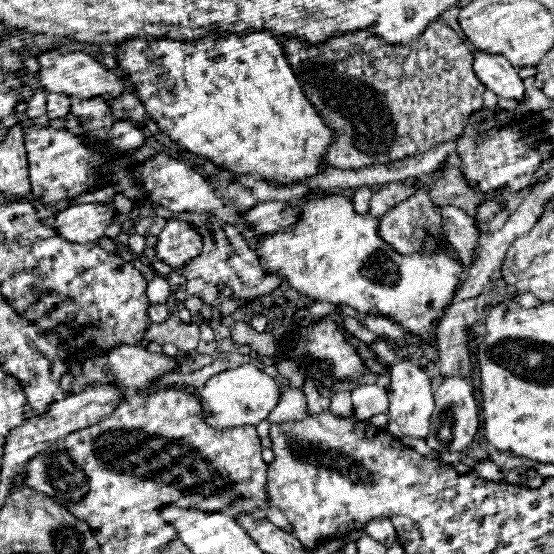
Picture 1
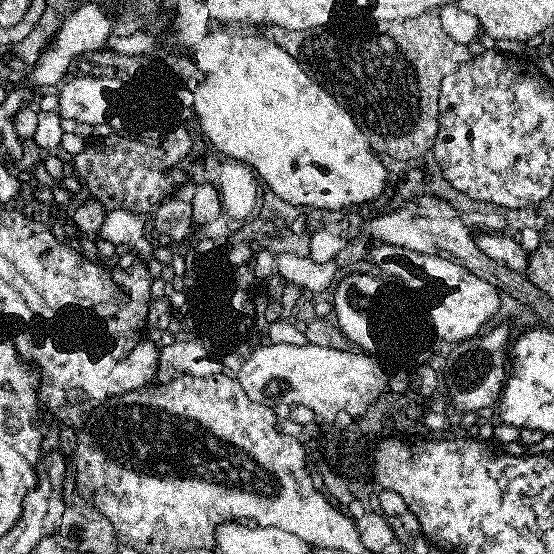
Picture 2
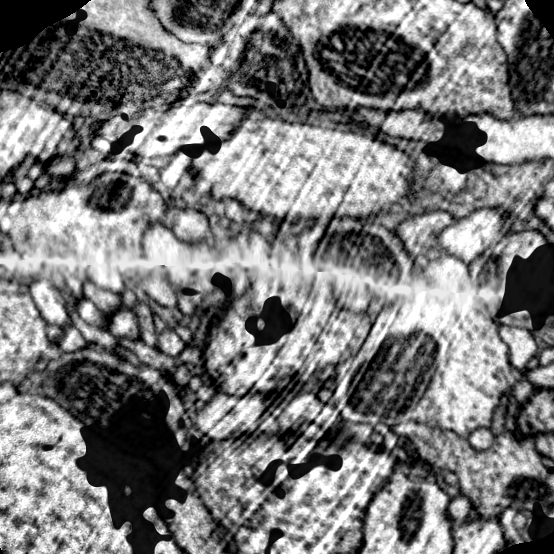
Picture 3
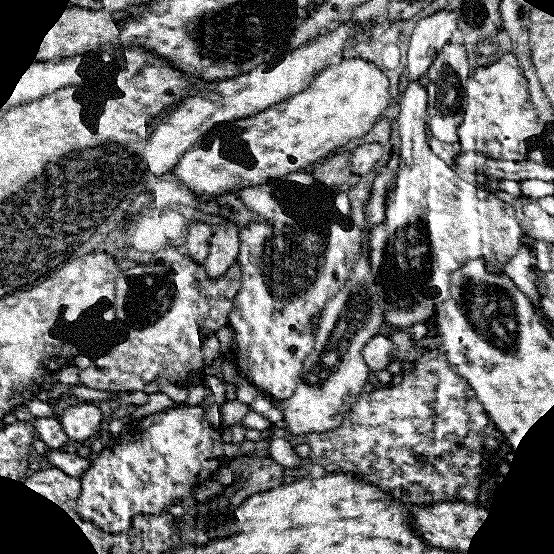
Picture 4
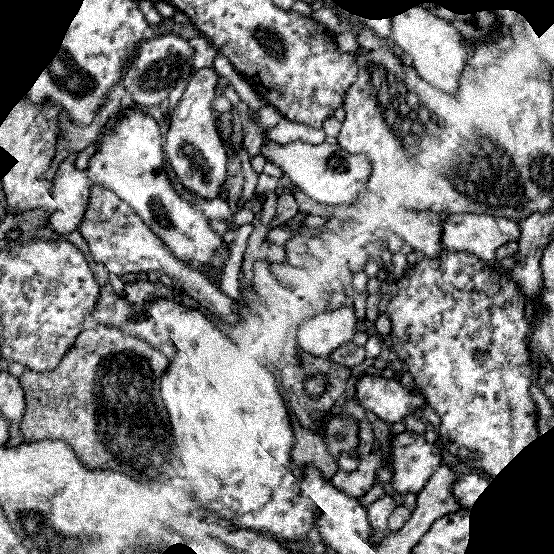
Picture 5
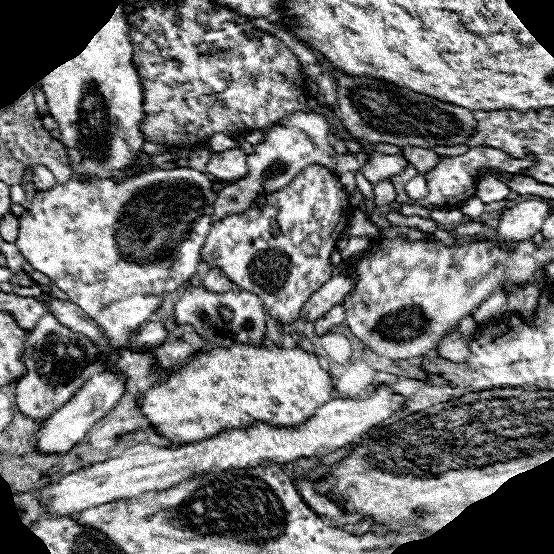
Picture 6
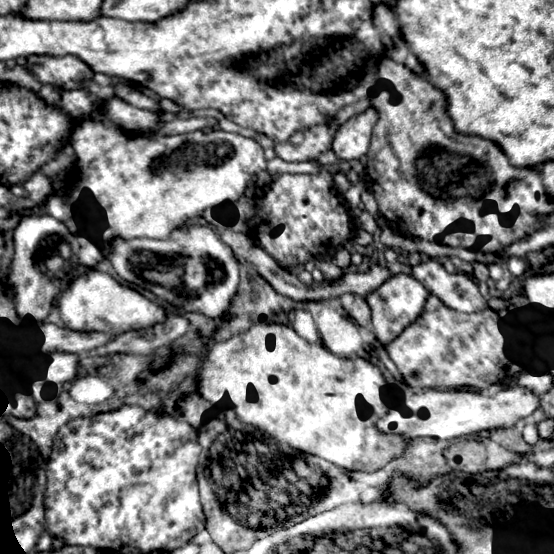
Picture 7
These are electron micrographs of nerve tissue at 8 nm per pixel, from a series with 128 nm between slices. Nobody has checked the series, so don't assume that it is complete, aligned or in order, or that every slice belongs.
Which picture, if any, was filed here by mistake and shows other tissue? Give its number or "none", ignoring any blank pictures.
none

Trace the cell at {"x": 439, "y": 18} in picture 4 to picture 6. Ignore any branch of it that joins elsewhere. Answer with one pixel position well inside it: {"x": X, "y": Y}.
{"x": 69, "y": 423}

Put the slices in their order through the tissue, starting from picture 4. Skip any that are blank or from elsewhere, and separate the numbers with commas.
4, 6, 3, 7, 2, 5, 1

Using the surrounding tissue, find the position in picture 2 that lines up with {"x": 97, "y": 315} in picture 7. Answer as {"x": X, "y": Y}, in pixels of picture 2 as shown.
{"x": 466, "y": 293}

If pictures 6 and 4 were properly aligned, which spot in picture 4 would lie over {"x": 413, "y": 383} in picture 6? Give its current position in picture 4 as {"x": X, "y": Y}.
{"x": 102, "y": 262}

